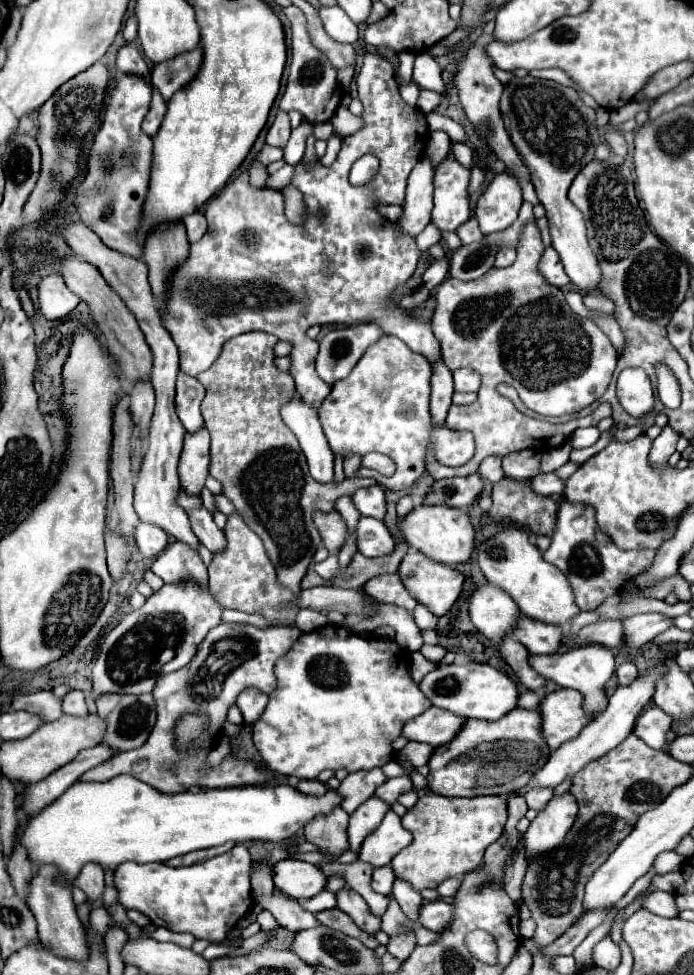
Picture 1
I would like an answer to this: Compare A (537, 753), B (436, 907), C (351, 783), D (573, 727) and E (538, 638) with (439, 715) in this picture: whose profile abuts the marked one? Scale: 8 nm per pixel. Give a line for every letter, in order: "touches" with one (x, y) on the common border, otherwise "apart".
A: touches (453, 738)
B: apart
C: apart
D: apart
E: apart

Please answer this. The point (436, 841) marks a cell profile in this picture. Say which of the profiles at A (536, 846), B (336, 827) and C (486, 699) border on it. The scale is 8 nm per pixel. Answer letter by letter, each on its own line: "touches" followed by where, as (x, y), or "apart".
A: apart
B: apart
C: apart

